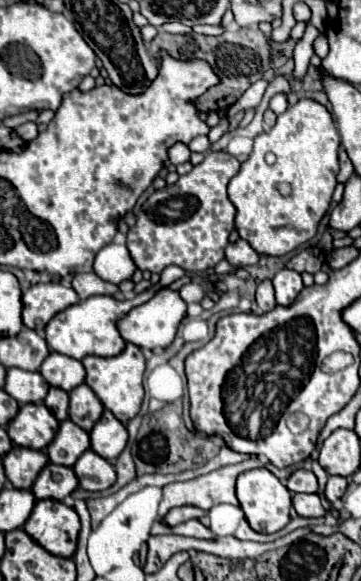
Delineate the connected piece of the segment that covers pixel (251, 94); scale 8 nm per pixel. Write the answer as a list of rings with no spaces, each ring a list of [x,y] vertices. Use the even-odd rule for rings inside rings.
[[[266,80],[254,82],[254,84],[244,92],[244,96],[242,96],[234,106],[228,108],[228,118],[232,118],[238,110],[246,110],[246,108],[250,108],[250,106],[258,106],[260,100],[262,100],[262,94],[264,94],[264,90],[266,90],[266,86],[268,86]]]

